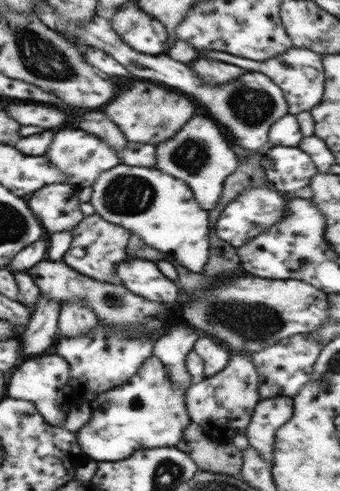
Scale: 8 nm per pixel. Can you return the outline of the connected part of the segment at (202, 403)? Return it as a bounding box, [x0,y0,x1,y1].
[186,352,261,442]

